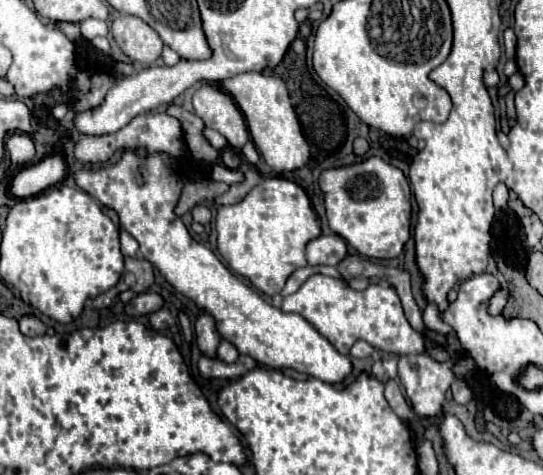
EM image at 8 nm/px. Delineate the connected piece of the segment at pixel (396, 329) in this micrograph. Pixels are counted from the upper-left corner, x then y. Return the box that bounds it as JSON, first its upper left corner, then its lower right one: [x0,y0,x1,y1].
[282,274,426,356]

